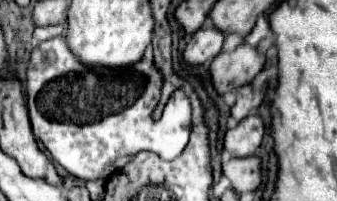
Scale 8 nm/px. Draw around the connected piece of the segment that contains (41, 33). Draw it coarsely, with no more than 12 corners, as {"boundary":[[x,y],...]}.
{"boundary":[[36,27],[34,37],[40,41],[62,33],[62,27]]}

